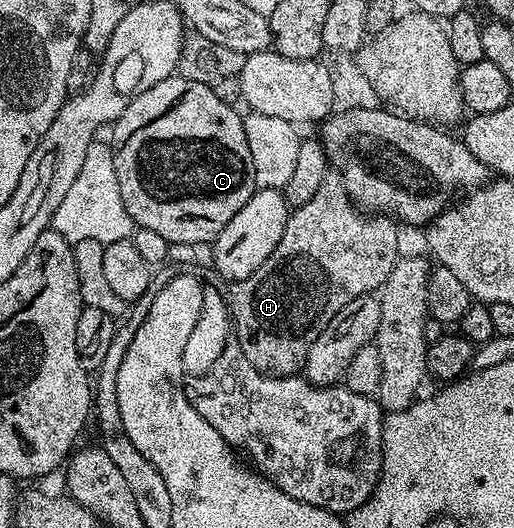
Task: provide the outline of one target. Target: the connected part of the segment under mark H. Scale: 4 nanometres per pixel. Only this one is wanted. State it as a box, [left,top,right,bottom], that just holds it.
[226,172,400,376]

